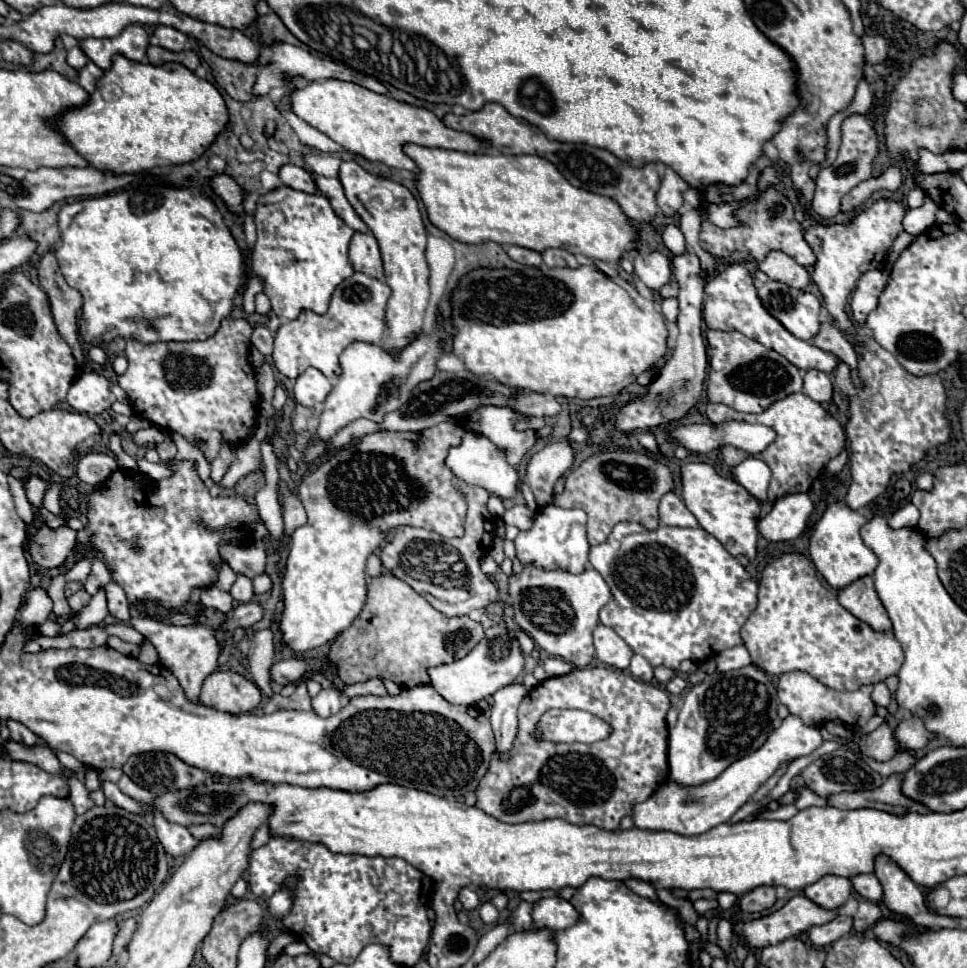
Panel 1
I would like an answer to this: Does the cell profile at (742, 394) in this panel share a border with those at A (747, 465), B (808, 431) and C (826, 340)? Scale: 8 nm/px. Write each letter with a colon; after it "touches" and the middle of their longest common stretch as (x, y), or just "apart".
A: apart
B: touches (753, 412)
C: apart

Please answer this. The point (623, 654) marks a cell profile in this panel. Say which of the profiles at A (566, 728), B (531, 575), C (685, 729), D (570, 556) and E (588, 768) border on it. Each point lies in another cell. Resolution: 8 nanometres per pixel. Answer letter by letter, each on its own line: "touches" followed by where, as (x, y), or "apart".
A: apart
B: touches (592, 640)
C: apart
D: apart
E: touches (613, 667)

